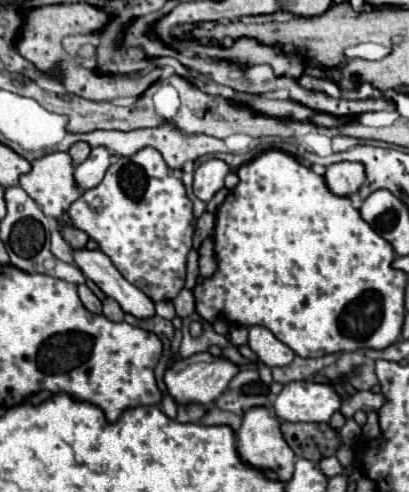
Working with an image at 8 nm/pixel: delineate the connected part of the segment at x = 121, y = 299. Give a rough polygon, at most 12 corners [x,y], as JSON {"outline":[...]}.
{"outline":[[99,249],[75,263],[107,297],[137,319],[155,317],[153,301],[125,281]]}

